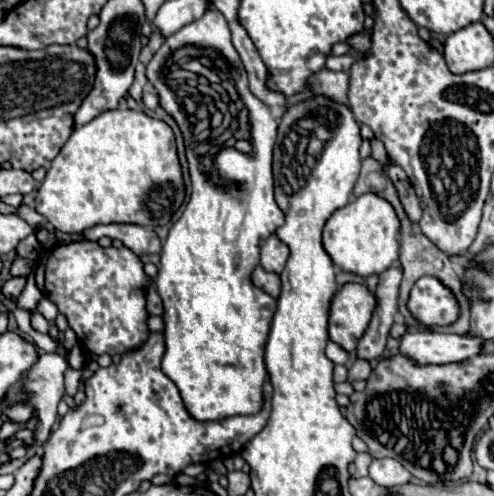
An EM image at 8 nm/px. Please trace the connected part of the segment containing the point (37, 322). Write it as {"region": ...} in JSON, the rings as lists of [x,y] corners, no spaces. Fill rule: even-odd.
{"region":[[[31,312],[31,326],[41,334],[49,334],[49,330],[51,330],[51,324],[39,312]]]}

